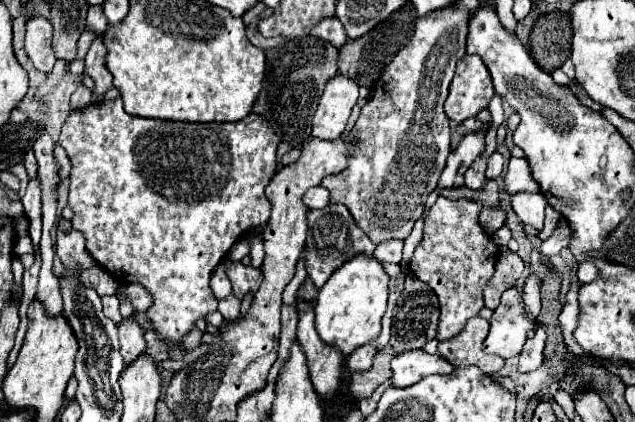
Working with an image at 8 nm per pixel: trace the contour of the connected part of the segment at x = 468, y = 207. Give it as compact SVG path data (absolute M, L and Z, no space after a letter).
M439 197L423 217L423 239L415 249L409 269L417 279L427 283L439 297L439 341L457 335L463 329L463 325L481 311L483 289L495 271L495 259L499 257L499 249L493 243L493 237L479 223L481 209L481 203L469 201L465 197L459 201Z

